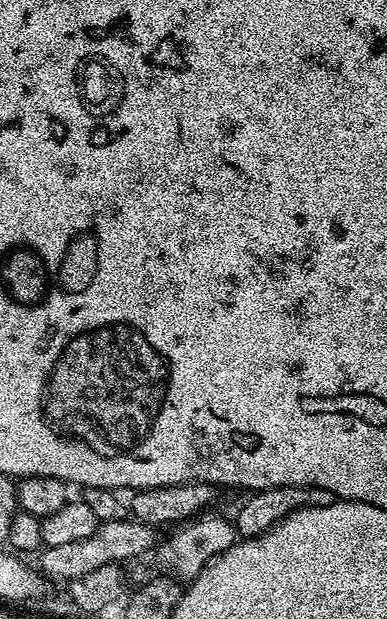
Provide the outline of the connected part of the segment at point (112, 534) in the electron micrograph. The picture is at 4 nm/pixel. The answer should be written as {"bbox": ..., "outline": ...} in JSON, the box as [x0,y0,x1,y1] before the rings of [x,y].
{"bbox":[37,520,156,583],"outline":[[[120,520],[118,522],[100,522],[95,527],[93,536],[85,540],[73,540],[73,544],[57,544],[46,547],[38,555],[37,566],[44,575],[56,578],[59,582],[70,583],[89,576],[89,572],[97,572],[97,568],[105,568],[105,564],[127,564],[130,558],[139,558],[142,554],[149,555],[156,549],[156,527],[134,520]]]}

